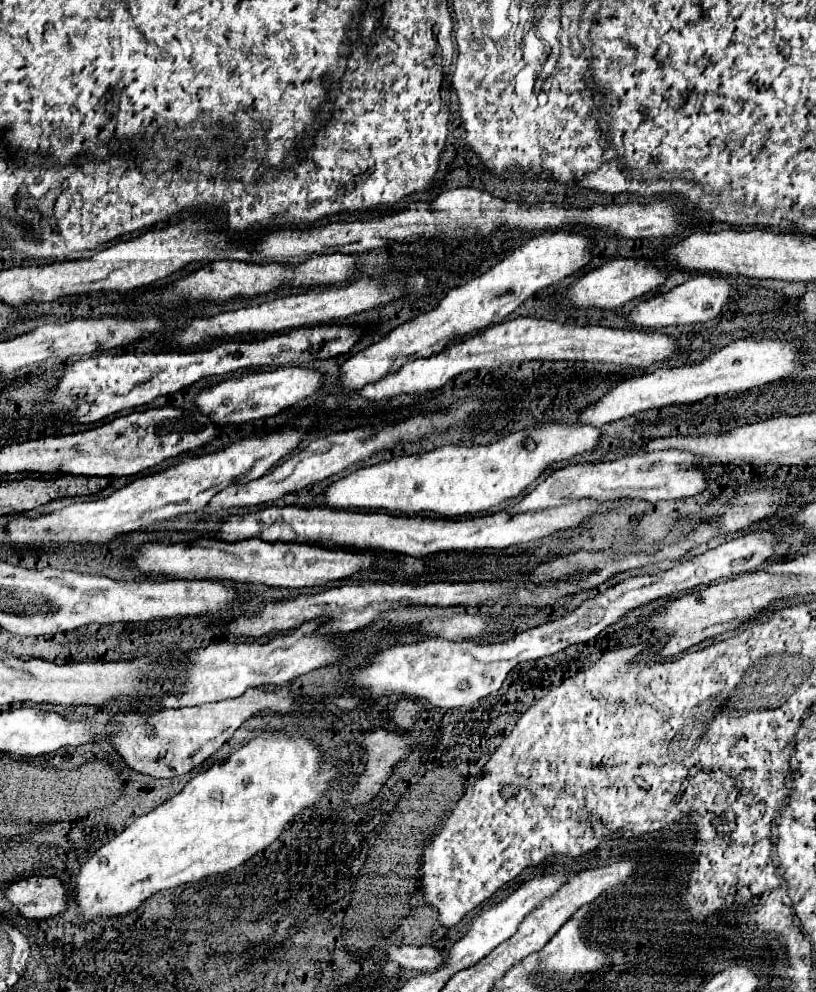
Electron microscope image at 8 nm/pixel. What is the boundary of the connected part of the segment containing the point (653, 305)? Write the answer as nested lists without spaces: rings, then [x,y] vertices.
[[[697,274],[697,276],[689,278],[685,284],[677,286],[661,296],[639,302],[629,314],[625,314],[625,318],[637,326],[655,328],[655,330],[663,328],[663,326],[673,326],[673,324],[707,322],[721,312],[723,304],[731,298],[733,290],[735,290],[735,282],[731,278],[723,278],[717,274]]]

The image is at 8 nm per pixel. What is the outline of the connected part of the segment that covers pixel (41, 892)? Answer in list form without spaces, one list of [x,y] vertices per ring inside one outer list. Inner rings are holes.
[[[31,876],[27,880],[11,884],[5,896],[15,904],[19,916],[33,920],[65,912],[71,900],[71,894],[67,886],[61,884],[61,880],[43,878],[43,876]]]

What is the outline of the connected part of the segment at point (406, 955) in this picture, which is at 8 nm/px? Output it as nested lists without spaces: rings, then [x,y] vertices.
[[[395,946],[387,950],[389,958],[401,964],[405,970],[417,970],[417,972],[431,972],[441,966],[441,954],[437,948],[431,946]]]

